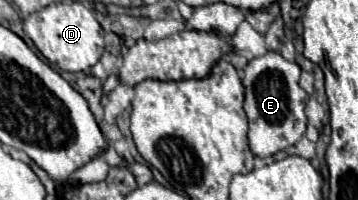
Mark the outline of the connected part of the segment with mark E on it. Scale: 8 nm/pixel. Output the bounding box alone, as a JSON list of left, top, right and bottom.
[244,51,310,157]

